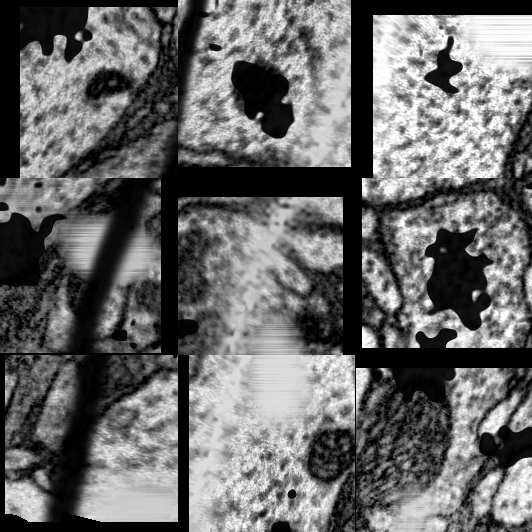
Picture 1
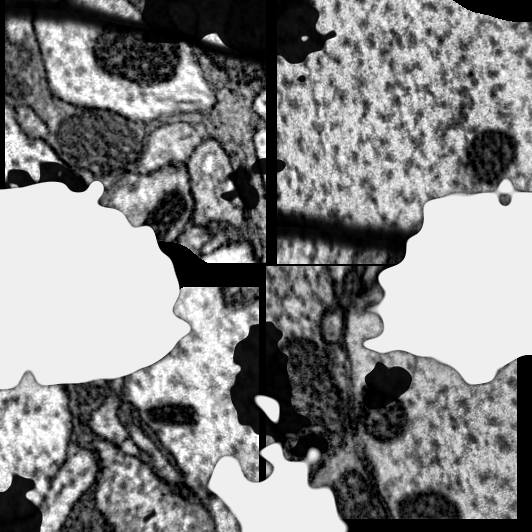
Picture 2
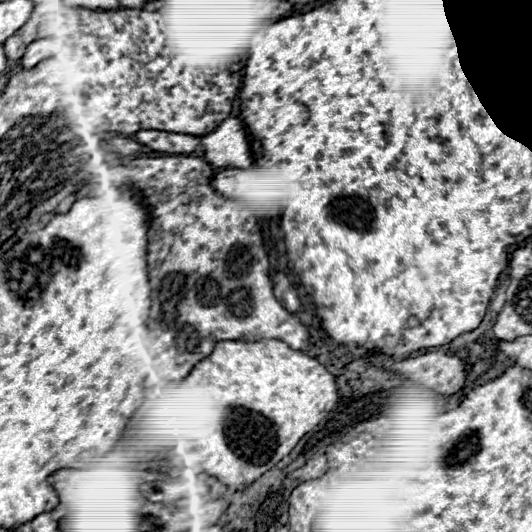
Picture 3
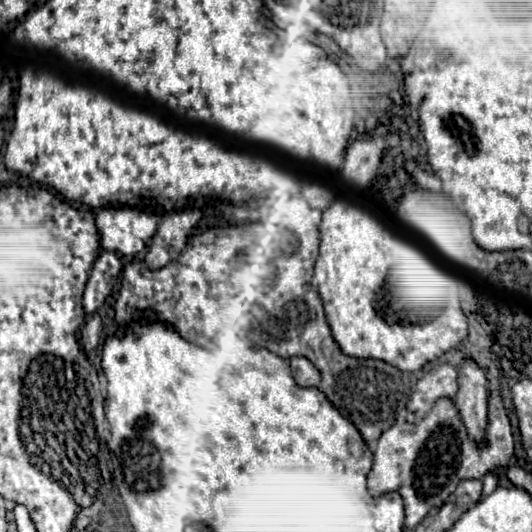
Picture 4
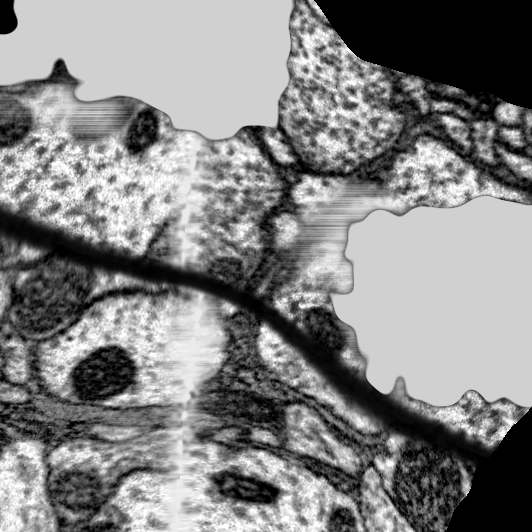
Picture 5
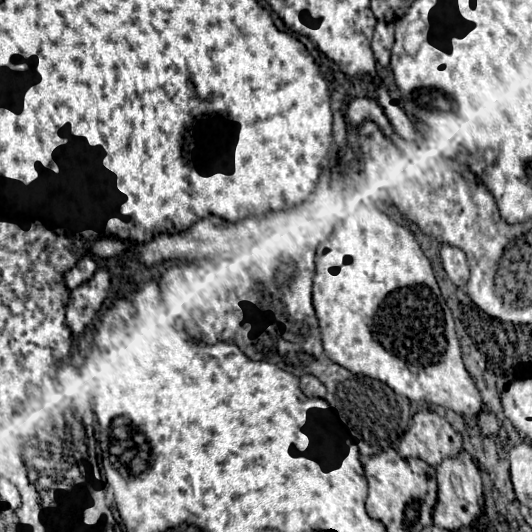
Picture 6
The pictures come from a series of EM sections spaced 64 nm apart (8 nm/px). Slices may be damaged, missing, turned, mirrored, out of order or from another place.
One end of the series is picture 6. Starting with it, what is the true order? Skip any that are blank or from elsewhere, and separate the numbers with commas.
6, 2, 1, 4, 3, 5

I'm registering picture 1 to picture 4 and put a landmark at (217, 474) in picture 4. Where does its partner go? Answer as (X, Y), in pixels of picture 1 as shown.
(260, 483)

